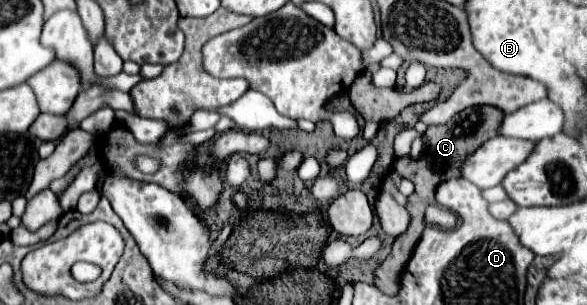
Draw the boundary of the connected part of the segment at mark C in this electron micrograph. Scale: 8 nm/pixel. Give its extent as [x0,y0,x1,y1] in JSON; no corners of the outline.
[394,105,504,231]

